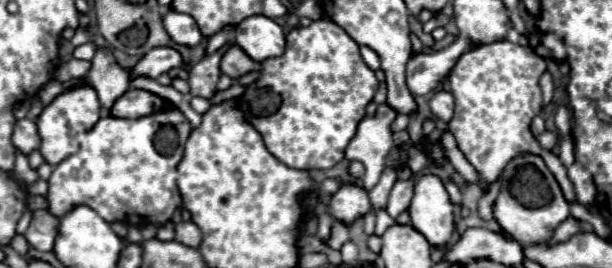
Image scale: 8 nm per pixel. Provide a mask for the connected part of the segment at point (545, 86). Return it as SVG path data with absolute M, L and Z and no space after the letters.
M545 72L541 78L539 78L539 86L543 90L543 106L547 106L551 102L551 96L553 96L553 78L549 72Z

